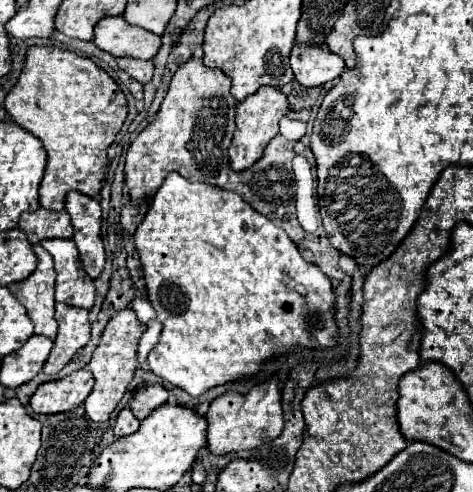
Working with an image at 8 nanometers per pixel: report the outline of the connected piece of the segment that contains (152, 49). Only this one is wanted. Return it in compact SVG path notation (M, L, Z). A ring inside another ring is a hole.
M104 17L96 23L94 27L94 43L108 51L114 57L134 57L134 59L152 59L158 53L160 47L160 37L142 29L126 23L122 17Z

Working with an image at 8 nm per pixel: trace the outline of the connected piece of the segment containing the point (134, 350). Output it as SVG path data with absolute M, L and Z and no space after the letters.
M122 309L118 311L106 325L102 337L100 337L100 343L98 347L94 349L92 353L92 359L88 363L90 371L94 373L94 389L90 391L90 395L86 397L84 401L84 407L86 407L86 413L92 421L108 421L110 413L114 411L114 407L118 405L118 401L124 397L132 377L134 377L134 371L136 371L136 359L138 359L138 341L140 341L140 335L144 333L144 325L136 319L136 313L134 309Z

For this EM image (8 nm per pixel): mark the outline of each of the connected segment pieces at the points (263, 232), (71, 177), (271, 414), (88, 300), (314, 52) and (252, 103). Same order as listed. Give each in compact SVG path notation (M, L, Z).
M168 173L134 233L134 245L140 255L148 301L162 321L160 341L148 353L150 371L192 397L202 395L210 387L256 373L262 361L272 359L274 353L286 353L292 345L332 345L336 325L330 279L302 257L284 229L252 209L238 193L208 183L192 183L178 173Z
M30 47L24 59L24 69L16 85L6 95L4 107L16 125L30 131L44 143L44 149L48 153L48 165L40 183L40 205L44 209L64 211L64 195L68 191L80 191L90 197L100 193L102 179L106 175L104 167L108 165L106 149L114 141L128 113L124 93L104 69L100 69L92 59L82 57L74 51L60 47Z
M278 375L268 377L262 383L256 383L248 393L238 393L238 391L228 391L220 397L216 397L210 403L210 409L206 413L206 419L210 423L208 429L208 447L216 455L224 455L230 451L240 451L240 449L256 449L262 443L272 441L282 433L282 395L278 387Z
M46 239L40 243L52 257L56 269L56 301L72 307L92 309L94 283L84 273L78 249L72 239Z
M296 43L290 53L290 67L300 85L318 87L326 81L338 79L346 63L322 45Z
M260 87L256 93L248 95L236 107L236 131L232 137L232 145L228 149L230 165L234 171L242 171L252 167L256 159L260 159L264 145L278 133L278 121L288 113L288 99L278 87Z

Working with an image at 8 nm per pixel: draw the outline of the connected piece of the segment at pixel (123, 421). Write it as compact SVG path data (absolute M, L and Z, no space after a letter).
M124 407L124 409L118 413L118 417L116 417L114 435L116 435L116 437L126 437L126 435L138 431L138 427L140 427L140 421L132 415L132 411L130 411L128 407Z

